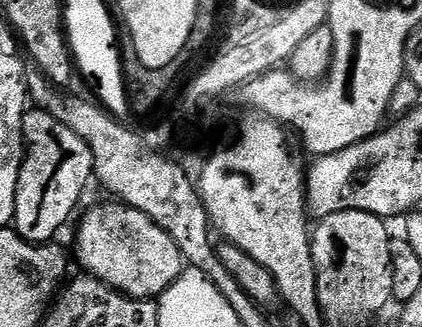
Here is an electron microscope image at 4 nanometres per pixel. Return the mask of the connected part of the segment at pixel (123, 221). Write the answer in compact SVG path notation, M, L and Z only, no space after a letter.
M111 203L115 205L95 205L83 217L83 222L79 225L79 238L75 241L75 253L79 256L79 261L83 264L82 272L84 274L101 279L105 284L111 285L114 289L125 294L126 297L141 297L144 299L157 299L166 291L169 286L179 277L185 268L185 262L181 254L177 251L177 243L173 243L173 239L169 239L169 235L165 235L165 231L161 231L161 227L157 227L157 223L153 223L153 219L149 219L141 211L130 208L122 203Z

